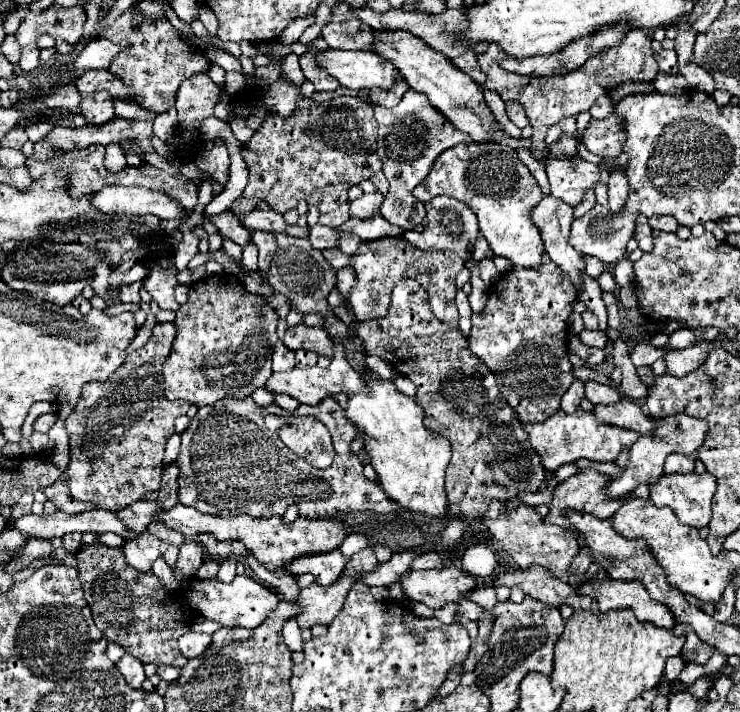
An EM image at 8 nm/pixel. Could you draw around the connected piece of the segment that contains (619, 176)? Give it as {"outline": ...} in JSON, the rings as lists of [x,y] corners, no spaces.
{"outline":[[[613,172],[609,176],[609,210],[612,214],[619,213],[628,198],[629,182],[625,178],[625,174],[621,172]]]}

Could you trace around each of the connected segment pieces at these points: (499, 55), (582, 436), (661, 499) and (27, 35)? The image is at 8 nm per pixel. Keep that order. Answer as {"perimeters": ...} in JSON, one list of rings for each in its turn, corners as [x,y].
{"perimeters":[[[[635,28],[631,30],[621,46],[609,48],[605,52],[601,52],[599,56],[593,56],[583,68],[565,74],[565,76],[551,76],[551,78],[529,78],[529,76],[517,76],[517,74],[509,74],[505,72],[499,62],[505,60],[505,52],[501,50],[497,44],[489,44],[487,50],[483,54],[477,56],[479,66],[483,70],[483,74],[487,76],[485,86],[489,90],[495,90],[503,102],[515,100],[519,102],[525,112],[527,118],[531,118],[531,128],[533,128],[533,136],[531,136],[531,154],[537,160],[543,160],[543,156],[547,154],[545,148],[545,136],[547,130],[561,118],[565,116],[577,116],[579,112],[585,112],[591,108],[591,104],[595,102],[595,98],[599,94],[609,94],[619,82],[623,80],[637,80],[637,82],[653,82],[657,76],[657,62],[653,58],[653,50],[651,50],[651,38],[641,30]]],[[[577,408],[573,414],[565,414],[559,410],[557,414],[549,416],[545,422],[539,424],[523,424],[525,432],[529,434],[531,448],[541,456],[541,464],[545,470],[555,472],[559,466],[575,462],[579,458],[597,460],[597,462],[613,462],[621,450],[629,448],[637,440],[637,432],[599,424],[593,412],[583,412]]],[[[665,474],[651,486],[651,498],[659,508],[670,507],[681,524],[703,528],[711,520],[711,498],[715,494],[715,476],[705,474]]],[[[53,4],[43,12],[27,12],[27,18],[19,26],[15,38],[21,46],[27,46],[37,42],[43,34],[49,34],[53,38],[63,38],[75,46],[83,36],[85,20],[87,14],[81,6],[61,8]]]]}

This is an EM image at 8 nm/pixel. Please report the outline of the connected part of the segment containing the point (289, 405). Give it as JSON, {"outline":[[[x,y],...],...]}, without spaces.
{"outline":[[[273,396],[273,404],[277,404],[279,408],[283,408],[283,410],[287,410],[287,412],[293,412],[295,408],[299,408],[299,402],[295,398],[291,398],[291,396]]]}

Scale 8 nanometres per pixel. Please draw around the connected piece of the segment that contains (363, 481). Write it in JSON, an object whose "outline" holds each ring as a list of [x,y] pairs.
{"outline":[[[223,398],[223,400],[219,400],[217,404],[211,404],[211,406],[201,406],[199,408],[199,412],[197,412],[197,416],[195,418],[191,418],[191,422],[189,422],[189,428],[181,434],[181,440],[183,440],[183,444],[181,444],[181,452],[179,452],[179,458],[177,458],[177,468],[181,470],[181,478],[179,478],[179,502],[181,504],[185,504],[185,506],[193,506],[195,510],[199,510],[201,514],[213,514],[213,516],[223,516],[223,518],[227,518],[227,516],[237,516],[237,514],[249,514],[249,516],[253,516],[253,518],[271,518],[271,516],[283,516],[283,512],[291,506],[291,504],[297,504],[297,506],[301,506],[301,516],[305,516],[305,518],[331,518],[331,516],[335,516],[335,514],[339,514],[339,512],[377,512],[377,514],[389,514],[389,512],[403,512],[403,508],[399,508],[399,504],[395,504],[391,498],[387,498],[387,494],[375,484],[375,482],[371,482],[371,480],[367,480],[365,476],[363,476],[363,464],[361,464],[361,460],[357,458],[357,456],[351,456],[351,452],[349,452],[349,444],[353,442],[353,424],[347,420],[347,416],[345,416],[345,412],[343,412],[343,408],[333,400],[333,398],[327,398],[327,400],[321,400],[319,404],[315,404],[315,406],[309,406],[309,416],[315,416],[315,418],[319,418],[329,430],[331,430],[331,436],[335,436],[335,460],[333,460],[333,464],[329,466],[329,468],[325,468],[325,470],[319,470],[319,468],[313,468],[311,464],[307,464],[303,458],[299,458],[299,456],[295,456],[289,448],[285,448],[283,446],[283,442],[281,440],[277,440],[277,436],[273,434],[273,432],[267,432],[267,428],[265,428],[265,424],[263,424],[263,418],[265,418],[265,408],[261,408],[261,406],[257,406],[251,398],[243,398],[243,400],[235,400],[235,398]]]}

